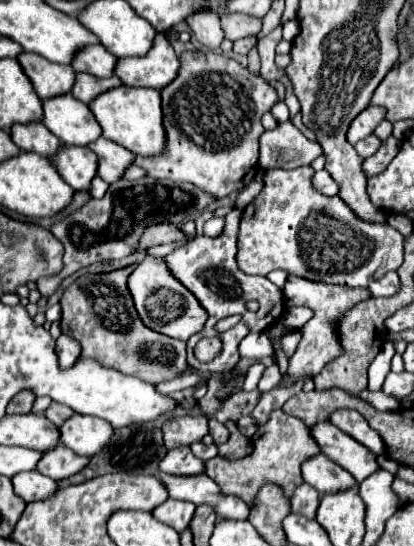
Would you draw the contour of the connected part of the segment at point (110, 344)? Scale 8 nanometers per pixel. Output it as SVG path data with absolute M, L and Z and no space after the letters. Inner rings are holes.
M136 264L112 270L112 272L102 272L102 274L84 274L80 278L76 278L66 290L64 296L60 300L62 306L62 320L60 326L64 330L64 324L68 328L68 334L78 340L82 352L80 352L80 360L84 358L94 358L98 360L102 366L106 368L114 368L122 374L130 374L136 376L148 384L160 384L160 382L168 382L180 374L184 374L188 370L188 362L186 362L186 342L174 340L170 336L158 334L150 328L146 328L134 308L134 300L132 294L128 290L128 276L130 272L136 268Z

